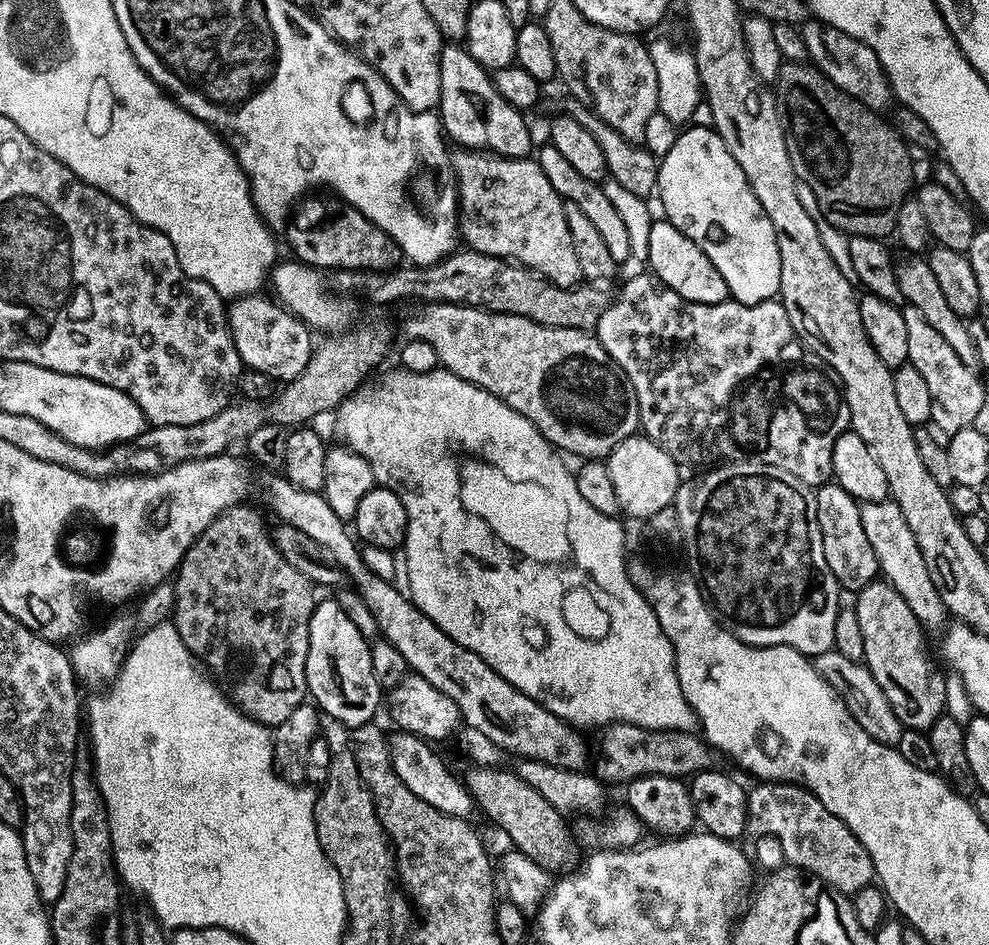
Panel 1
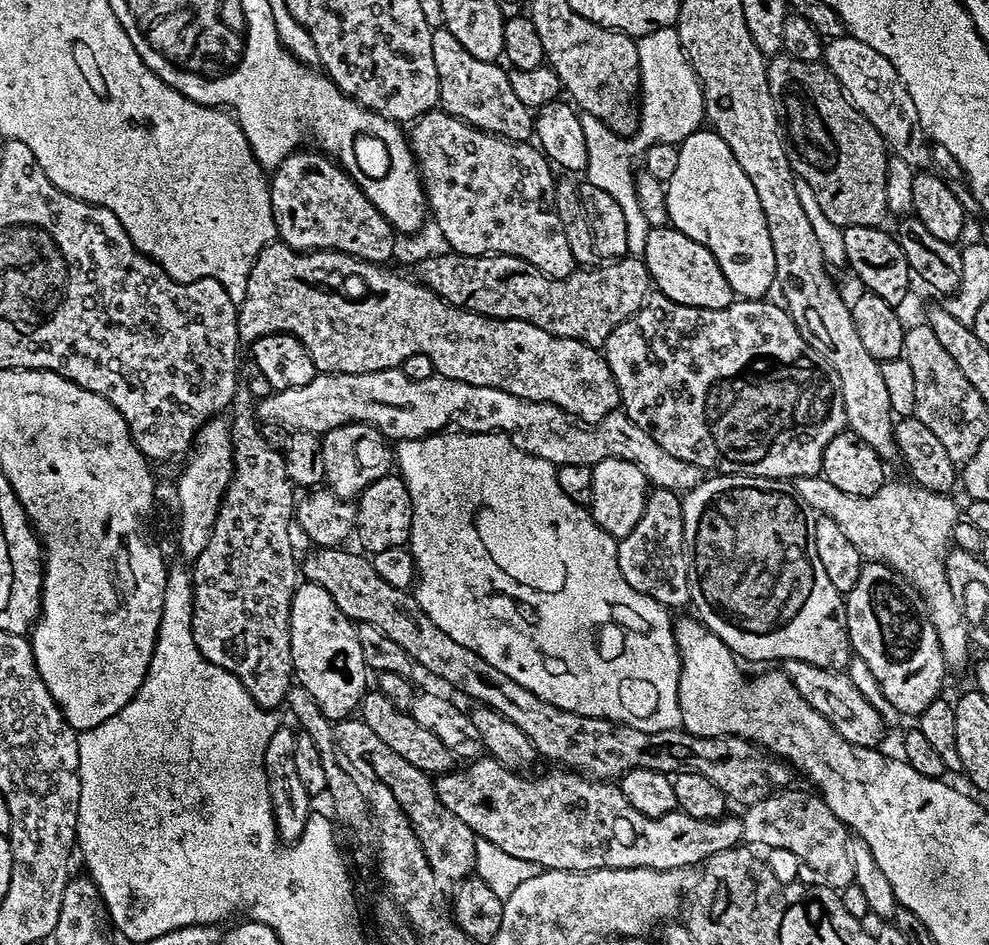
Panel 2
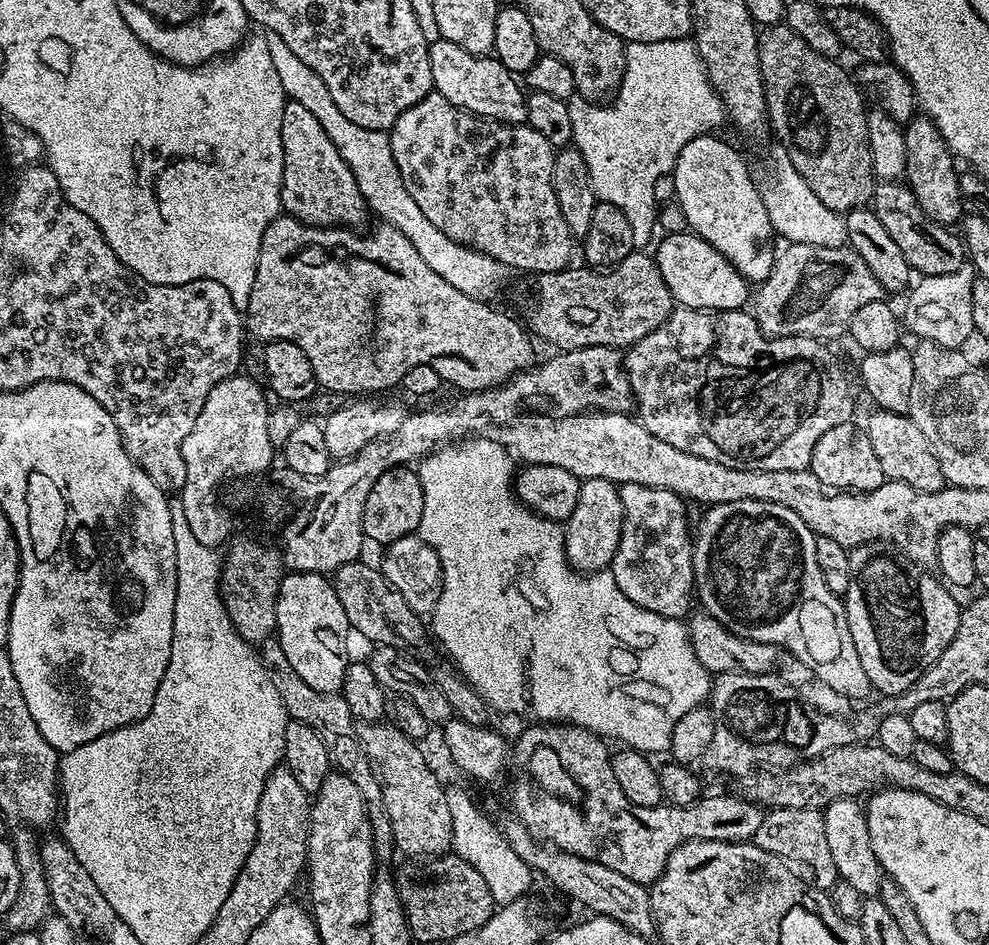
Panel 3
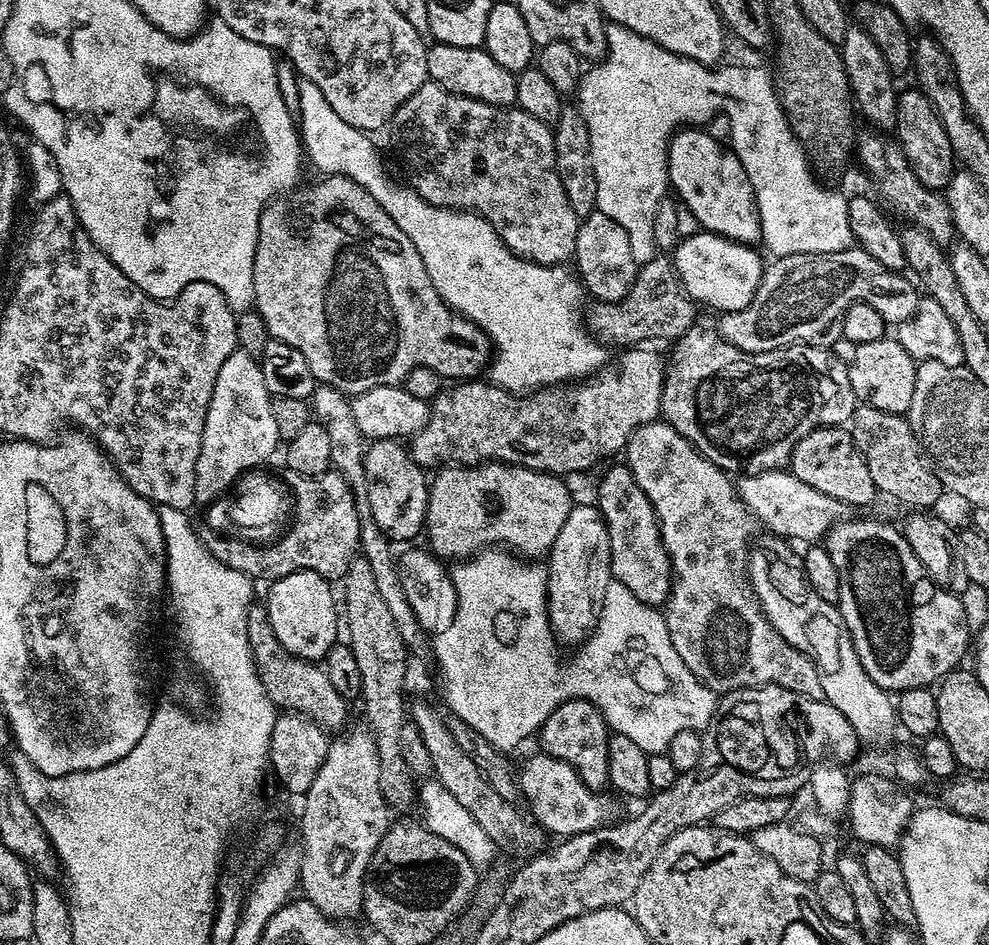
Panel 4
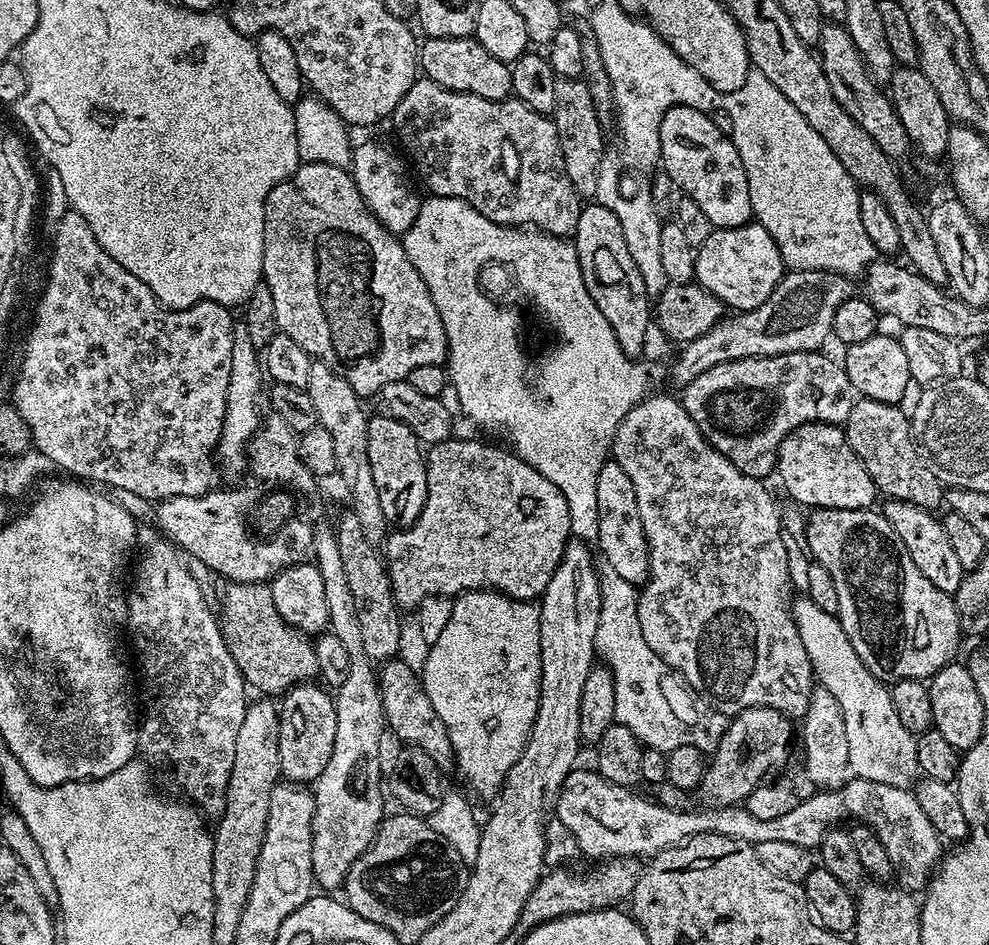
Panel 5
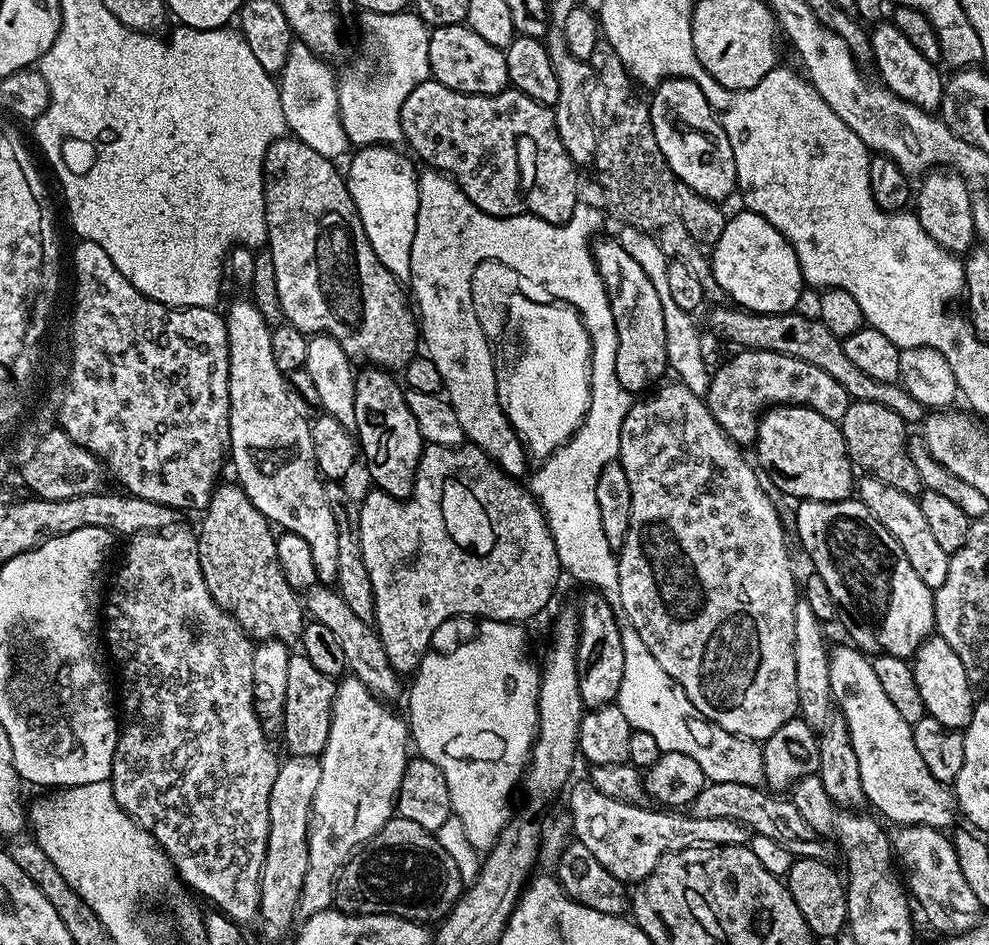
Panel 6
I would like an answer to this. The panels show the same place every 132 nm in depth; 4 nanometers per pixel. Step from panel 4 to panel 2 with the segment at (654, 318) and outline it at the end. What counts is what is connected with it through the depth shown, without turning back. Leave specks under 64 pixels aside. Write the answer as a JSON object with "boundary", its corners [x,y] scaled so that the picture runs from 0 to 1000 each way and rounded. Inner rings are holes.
{"boundary":[[[450,266],[450,271],[433,271],[421,279],[420,295],[443,311],[452,322],[470,326],[484,334],[496,334],[498,339],[527,339],[536,341],[564,358],[580,358],[584,362],[606,369],[617,353],[633,337],[648,326],[657,312],[655,283],[647,273],[632,273],[595,281],[578,288],[572,294],[561,296],[548,286],[536,281],[528,273],[519,271],[467,271],[464,267]]]}

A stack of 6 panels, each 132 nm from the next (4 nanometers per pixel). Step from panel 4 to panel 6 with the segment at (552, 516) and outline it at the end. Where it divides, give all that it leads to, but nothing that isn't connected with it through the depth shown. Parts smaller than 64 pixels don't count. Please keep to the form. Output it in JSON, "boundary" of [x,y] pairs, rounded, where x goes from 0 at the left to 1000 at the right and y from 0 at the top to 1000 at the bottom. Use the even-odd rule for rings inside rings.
{"boundary":[[[470,468],[460,474],[433,470],[423,489],[421,509],[417,515],[417,523],[412,529],[403,529],[394,523],[383,519],[375,519],[368,525],[368,530],[363,530],[362,545],[360,548],[360,568],[364,575],[366,595],[370,599],[370,607],[374,610],[374,620],[378,624],[378,663],[384,672],[384,678],[388,685],[388,695],[397,711],[401,713],[420,712],[425,706],[425,697],[434,689],[433,680],[437,672],[448,662],[452,656],[460,652],[481,652],[485,656],[516,656],[519,658],[531,658],[537,652],[542,652],[558,635],[562,626],[562,617],[568,611],[566,599],[566,581],[563,568],[554,560],[556,553],[551,539],[547,538],[546,530],[538,524],[533,515],[526,513],[525,507],[519,506],[498,491],[492,478],[486,474]]]}

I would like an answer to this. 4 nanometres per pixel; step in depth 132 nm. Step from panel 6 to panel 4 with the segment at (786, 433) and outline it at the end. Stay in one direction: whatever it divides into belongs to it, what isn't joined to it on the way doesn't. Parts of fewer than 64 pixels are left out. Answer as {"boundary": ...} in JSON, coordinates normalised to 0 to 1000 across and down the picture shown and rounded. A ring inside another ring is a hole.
{"boundary":[[[853,451],[828,453],[815,459],[815,463],[811,463],[811,468],[807,468],[801,478],[799,497],[811,510],[815,510],[815,514],[831,519],[831,523],[851,531],[854,535],[861,537],[862,533],[866,538],[874,538],[888,525],[884,506],[880,506],[880,496],[863,472],[860,456]]]}

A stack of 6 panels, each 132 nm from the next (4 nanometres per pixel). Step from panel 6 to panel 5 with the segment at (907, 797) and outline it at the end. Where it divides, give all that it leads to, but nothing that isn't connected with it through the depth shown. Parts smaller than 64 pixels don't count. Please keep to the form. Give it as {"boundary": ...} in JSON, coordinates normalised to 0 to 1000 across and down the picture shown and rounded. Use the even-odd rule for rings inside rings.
{"boundary":[[[816,633],[802,634],[799,642],[807,662],[807,675],[811,675],[811,684],[815,684],[815,692],[821,702],[822,716],[828,727],[839,730],[847,747],[851,747],[855,785],[859,789],[858,814],[880,828],[896,828],[896,832],[921,835],[930,817],[926,779],[908,761],[895,721],[880,713],[872,696],[868,696],[863,684],[859,684],[859,675],[855,675],[855,667],[851,667],[848,652],[835,650],[835,646],[823,641],[823,637]]]}

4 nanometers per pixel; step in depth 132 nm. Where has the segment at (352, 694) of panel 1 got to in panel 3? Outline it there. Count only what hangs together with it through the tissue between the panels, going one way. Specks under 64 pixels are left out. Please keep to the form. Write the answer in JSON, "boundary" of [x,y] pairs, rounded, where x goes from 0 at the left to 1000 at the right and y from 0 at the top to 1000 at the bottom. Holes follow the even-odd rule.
{"boundary":[[[292,604],[283,618],[279,630],[279,667],[278,676],[283,678],[285,692],[289,692],[289,701],[309,722],[309,726],[317,726],[323,732],[343,733],[348,725],[350,709],[354,702],[352,694],[352,673],[354,666],[350,646],[346,646],[346,637],[342,637],[342,629],[336,623],[336,615],[331,608],[322,605]]]}

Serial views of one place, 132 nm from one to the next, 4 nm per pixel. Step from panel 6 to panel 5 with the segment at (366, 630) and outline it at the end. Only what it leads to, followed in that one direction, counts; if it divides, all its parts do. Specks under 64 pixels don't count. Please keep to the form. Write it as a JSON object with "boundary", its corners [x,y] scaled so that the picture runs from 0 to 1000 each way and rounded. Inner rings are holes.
{"boundary":[[[397,696],[387,699],[383,704],[382,723],[388,764],[394,771],[395,778],[397,775],[404,785],[418,787],[431,794],[431,798],[435,798],[435,802],[439,802],[442,813],[452,815],[454,812],[456,814],[459,808],[457,786],[449,770],[447,760],[443,760],[443,756],[439,751],[439,743],[435,743],[435,739],[431,734],[428,719],[422,711],[411,705],[411,702]]]}

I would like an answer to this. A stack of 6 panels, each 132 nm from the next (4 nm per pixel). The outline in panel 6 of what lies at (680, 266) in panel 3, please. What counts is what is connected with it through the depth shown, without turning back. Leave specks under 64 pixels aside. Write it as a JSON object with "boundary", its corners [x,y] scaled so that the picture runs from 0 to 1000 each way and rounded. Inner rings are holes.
{"boundary":[[[755,222],[733,232],[730,252],[718,265],[718,278],[733,314],[757,330],[800,330],[815,308],[813,291],[799,256],[775,231]]]}

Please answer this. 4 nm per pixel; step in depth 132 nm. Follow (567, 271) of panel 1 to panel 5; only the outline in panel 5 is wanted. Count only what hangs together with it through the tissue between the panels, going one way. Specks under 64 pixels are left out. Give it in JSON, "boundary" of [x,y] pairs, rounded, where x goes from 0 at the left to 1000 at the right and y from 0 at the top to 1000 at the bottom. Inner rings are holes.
{"boundary":[[[422,83],[411,95],[406,108],[397,116],[394,124],[394,132],[400,139],[400,144],[404,147],[407,164],[415,170],[416,177],[421,177],[421,182],[425,185],[425,190],[434,200],[432,201],[438,207],[450,207],[451,210],[463,210],[471,213],[479,222],[483,222],[495,235],[509,237],[511,239],[537,239],[539,242],[554,247],[555,250],[577,251],[584,239],[584,231],[588,219],[587,208],[583,207],[576,188],[572,188],[572,180],[568,171],[568,159],[564,150],[564,138],[562,130],[555,124],[544,121],[536,116],[528,107],[521,104],[513,106],[496,106],[495,104],[483,104],[479,99],[470,97],[457,97],[454,93],[443,91],[443,87],[432,83]]]}

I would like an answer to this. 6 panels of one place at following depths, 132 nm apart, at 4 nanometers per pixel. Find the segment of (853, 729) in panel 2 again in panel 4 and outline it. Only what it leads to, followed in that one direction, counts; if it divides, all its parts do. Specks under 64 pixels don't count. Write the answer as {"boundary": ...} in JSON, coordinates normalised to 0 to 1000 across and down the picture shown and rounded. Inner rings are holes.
{"boundary":[[[667,442],[660,444],[658,449],[651,449],[645,455],[641,455],[641,459],[635,465],[634,483],[633,494],[641,502],[645,514],[649,514],[653,527],[657,527],[657,531],[661,535],[663,550],[667,554],[667,568],[673,578],[675,588],[679,593],[679,623],[675,630],[675,636],[669,640],[669,647],[673,662],[677,667],[677,679],[681,679],[681,688],[686,688],[690,701],[694,701],[694,705],[699,709],[701,716],[707,720],[711,727],[725,734],[741,732],[747,728],[769,728],[776,724],[785,724],[788,728],[806,732],[820,741],[833,740],[829,708],[825,706],[825,702],[818,694],[811,692],[803,684],[799,684],[799,679],[795,679],[795,675],[791,675],[791,671],[787,671],[787,667],[783,667],[783,662],[779,662],[779,658],[768,643],[768,637],[764,634],[764,629],[760,624],[760,615],[756,613],[755,604],[751,600],[748,602],[748,593],[740,585],[754,583],[756,575],[764,567],[764,559],[766,560],[766,551],[760,545],[760,541],[750,531],[741,505],[722,489],[715,487],[697,466],[690,463],[690,459],[686,459],[686,455],[681,455],[681,451],[677,451]]]}

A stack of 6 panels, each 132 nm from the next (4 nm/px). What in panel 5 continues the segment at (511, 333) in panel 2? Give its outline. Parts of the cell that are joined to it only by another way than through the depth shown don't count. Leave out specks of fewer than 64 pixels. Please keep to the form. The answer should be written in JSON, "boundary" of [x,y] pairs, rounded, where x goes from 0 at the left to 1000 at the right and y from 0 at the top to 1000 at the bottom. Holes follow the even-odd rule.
{"boundary":[[[304,172],[296,186],[285,192],[273,205],[267,215],[267,291],[265,298],[272,304],[273,311],[277,315],[277,333],[280,338],[280,345],[286,354],[297,358],[305,370],[315,378],[316,382],[334,387],[366,421],[379,420],[394,404],[399,402],[412,402],[415,392],[423,387],[439,387],[449,385],[453,380],[453,359],[451,349],[447,345],[447,337],[443,332],[443,324],[439,324],[439,315],[435,315],[435,307],[431,298],[427,298],[427,290],[415,277],[407,257],[402,250],[388,241],[387,235],[376,225],[371,215],[363,204],[356,183],[351,177],[343,178],[333,174]]]}

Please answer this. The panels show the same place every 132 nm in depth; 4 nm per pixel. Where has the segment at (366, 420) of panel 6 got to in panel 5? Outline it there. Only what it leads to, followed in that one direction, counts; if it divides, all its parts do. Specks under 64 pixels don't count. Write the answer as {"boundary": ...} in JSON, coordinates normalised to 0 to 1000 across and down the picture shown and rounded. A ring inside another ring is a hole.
{"boundary":[[[387,438],[377,439],[372,447],[372,475],[374,497],[378,502],[378,514],[386,534],[390,552],[400,561],[407,561],[427,544],[433,522],[433,493],[431,478],[425,466],[402,442]]]}

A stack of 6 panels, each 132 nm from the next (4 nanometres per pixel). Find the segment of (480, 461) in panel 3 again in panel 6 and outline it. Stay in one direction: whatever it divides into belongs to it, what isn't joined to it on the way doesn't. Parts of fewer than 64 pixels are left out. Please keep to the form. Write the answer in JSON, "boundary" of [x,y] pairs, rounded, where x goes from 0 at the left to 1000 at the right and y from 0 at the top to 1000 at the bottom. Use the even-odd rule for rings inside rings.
{"boundary":[[[485,656],[481,673],[474,675],[470,681],[462,684],[458,690],[440,690],[434,689],[425,697],[425,706],[421,708],[416,716],[417,729],[412,729],[411,741],[413,737],[413,753],[411,752],[411,765],[415,771],[415,783],[426,801],[435,806],[439,806],[439,811],[443,811],[443,815],[447,815],[447,819],[451,823],[451,832],[457,841],[457,862],[462,863],[467,870],[467,874],[471,880],[471,887],[475,889],[475,895],[481,897],[485,904],[492,903],[493,898],[502,893],[506,879],[511,876],[516,867],[514,860],[514,850],[518,847],[518,837],[523,837],[524,831],[527,829],[531,812],[534,807],[534,801],[538,794],[538,785],[542,782],[542,765],[544,764],[544,751],[542,750],[542,740],[546,733],[546,713],[542,705],[538,705],[534,699],[534,694],[530,689],[534,686],[534,677],[530,674],[530,669],[525,659],[516,656]],[[627,660],[629,671],[629,696],[633,696],[633,709],[629,709],[629,726],[622,739],[623,748],[633,756],[633,764],[644,775],[655,775],[665,785],[668,797],[694,798],[710,811],[713,826],[750,828],[751,830],[772,830],[770,790],[767,786],[745,781],[724,766],[719,766],[698,743],[692,731],[685,728],[681,717],[665,705],[665,696],[657,692],[653,679],[645,672],[641,662]]]}

